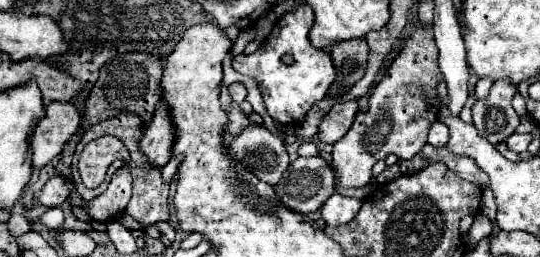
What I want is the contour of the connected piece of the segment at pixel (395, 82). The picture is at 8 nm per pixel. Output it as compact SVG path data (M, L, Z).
M415 21L415 27L415 33L409 37L409 41L405 41L403 51L391 63L383 81L371 91L369 111L357 113L347 135L333 145L333 171L339 187L363 187L371 181L371 167L379 159L385 159L391 153L395 153L399 159L409 159L427 143L427 131L437 119L439 111L435 87L441 79L441 71L437 67L433 31L423 27L419 21Z

